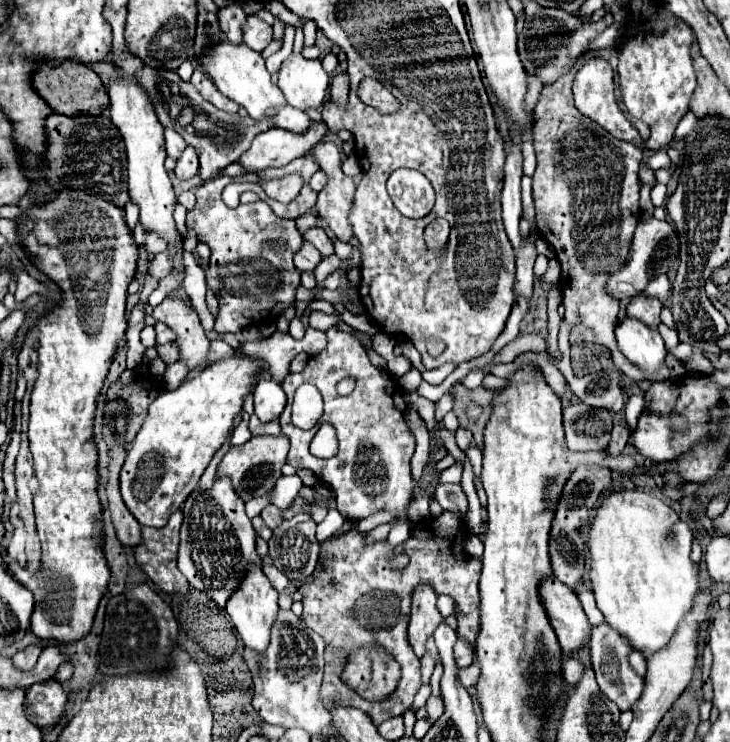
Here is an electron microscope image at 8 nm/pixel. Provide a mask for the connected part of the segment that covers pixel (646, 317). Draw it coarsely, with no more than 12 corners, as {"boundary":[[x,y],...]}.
{"boundary":[[641,293],[627,305],[627,317],[647,327],[661,325],[661,303]]}

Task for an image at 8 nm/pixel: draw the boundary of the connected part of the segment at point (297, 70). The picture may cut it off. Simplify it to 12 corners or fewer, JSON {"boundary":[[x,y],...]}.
{"boundary":[[291,55],[279,89],[297,109],[319,109],[331,77],[321,61]]}

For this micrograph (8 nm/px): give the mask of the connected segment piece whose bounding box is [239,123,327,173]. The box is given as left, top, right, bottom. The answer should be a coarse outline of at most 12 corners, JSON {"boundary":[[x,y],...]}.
{"boundary":[[313,123],[303,135],[267,129],[239,157],[247,173],[303,157],[327,133]]}

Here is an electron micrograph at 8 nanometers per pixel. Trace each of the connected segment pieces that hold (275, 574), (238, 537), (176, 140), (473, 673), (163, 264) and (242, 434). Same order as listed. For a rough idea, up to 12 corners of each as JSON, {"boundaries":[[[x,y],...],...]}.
{"boundaries":[[[262,567],[272,586],[279,592],[290,580],[274,567]],[[227,477],[183,503],[179,571],[217,607],[257,533]],[[165,129],[165,147],[177,159],[187,143],[175,129]],[[459,667],[461,685],[471,687],[479,677],[479,667]],[[167,252],[156,254],[149,274],[158,281],[168,275],[171,261]],[[247,419],[235,427],[231,443],[241,445],[251,439]]]}

